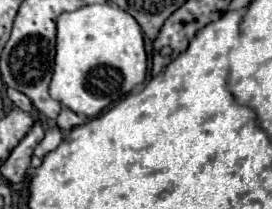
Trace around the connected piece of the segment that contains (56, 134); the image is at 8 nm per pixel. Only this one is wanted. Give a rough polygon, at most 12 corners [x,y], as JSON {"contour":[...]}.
{"contour":[[48,128],[44,140],[34,148],[38,158],[62,142],[60,128]]}

